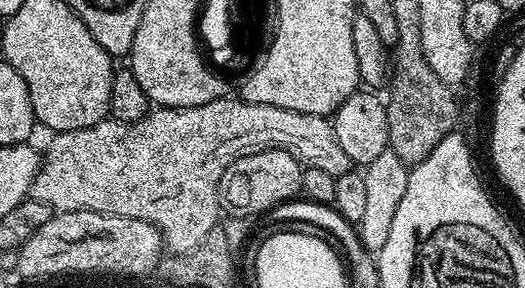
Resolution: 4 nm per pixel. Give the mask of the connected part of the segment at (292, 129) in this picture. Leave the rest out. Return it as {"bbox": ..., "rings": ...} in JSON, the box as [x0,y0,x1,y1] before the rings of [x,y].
{"bbox":[31,97,354,223],"rings":[[[225,97],[218,101],[210,101],[206,105],[194,105],[193,107],[156,107],[149,110],[146,117],[142,117],[133,123],[119,123],[118,120],[109,117],[103,119],[98,125],[90,125],[86,129],[78,129],[77,131],[62,131],[53,134],[51,138],[52,144],[49,145],[48,152],[45,150],[42,155],[40,172],[36,174],[32,182],[31,198],[50,205],[53,212],[56,213],[62,211],[97,211],[103,215],[130,217],[131,219],[141,219],[147,223],[154,221],[152,217],[156,217],[156,207],[162,207],[166,203],[180,203],[180,199],[182,199],[182,205],[188,207],[188,195],[194,201],[212,201],[212,195],[220,195],[222,173],[226,173],[226,169],[230,164],[259,151],[271,151],[273,149],[285,151],[293,155],[304,167],[322,169],[325,173],[330,173],[334,176],[353,170],[354,167],[350,157],[346,157],[346,152],[343,151],[342,145],[338,145],[338,137],[334,137],[331,118],[315,115],[314,113],[294,113],[294,109],[278,109],[278,105],[254,105],[239,97]]]}

